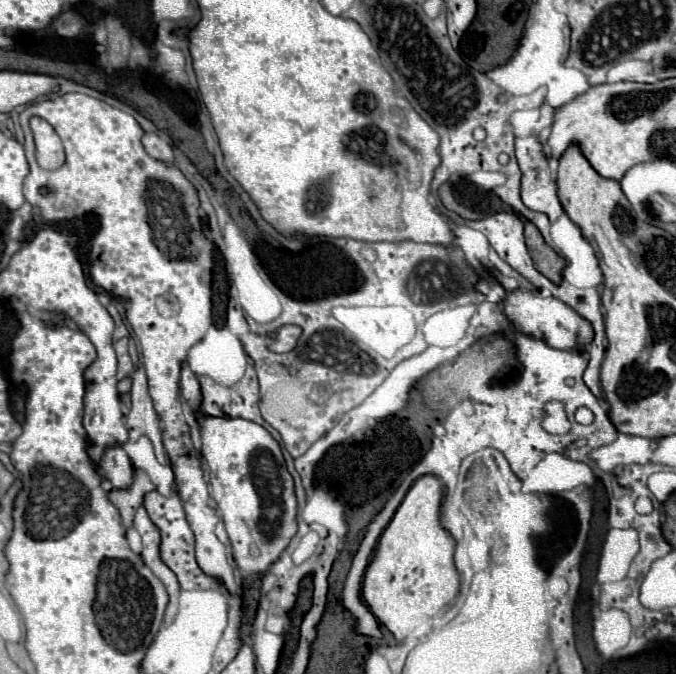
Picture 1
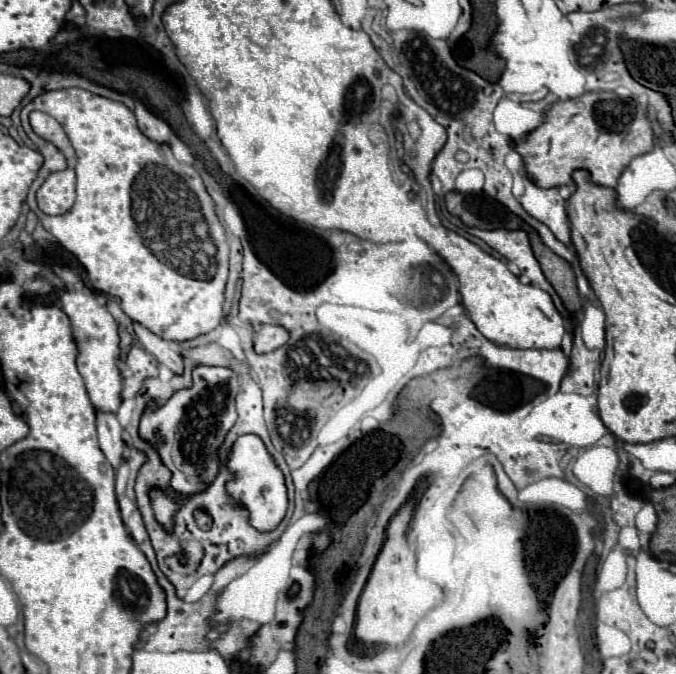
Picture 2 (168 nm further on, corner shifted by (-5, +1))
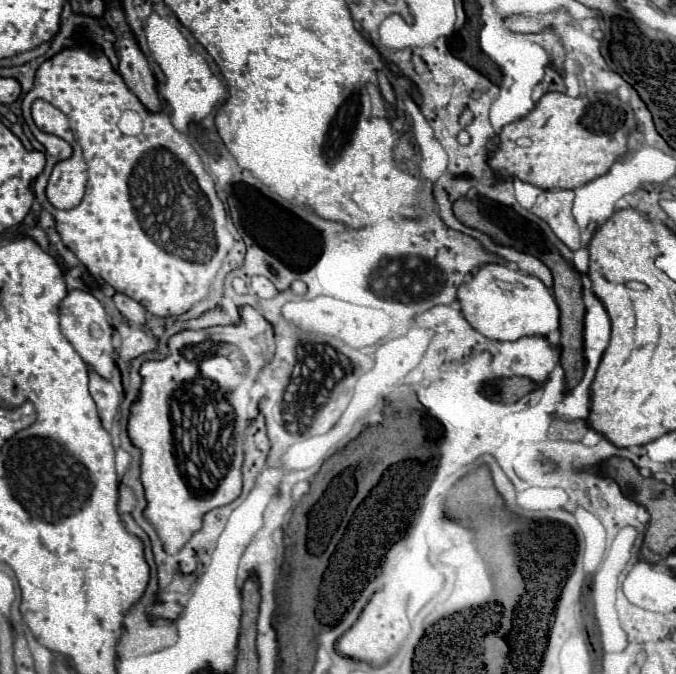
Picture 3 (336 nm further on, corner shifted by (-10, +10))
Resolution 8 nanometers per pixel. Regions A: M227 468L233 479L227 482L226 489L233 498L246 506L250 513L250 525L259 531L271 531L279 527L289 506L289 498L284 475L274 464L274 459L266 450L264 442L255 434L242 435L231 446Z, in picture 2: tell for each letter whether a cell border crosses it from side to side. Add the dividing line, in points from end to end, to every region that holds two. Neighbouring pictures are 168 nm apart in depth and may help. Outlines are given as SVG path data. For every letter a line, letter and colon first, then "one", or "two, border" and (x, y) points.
A: one

